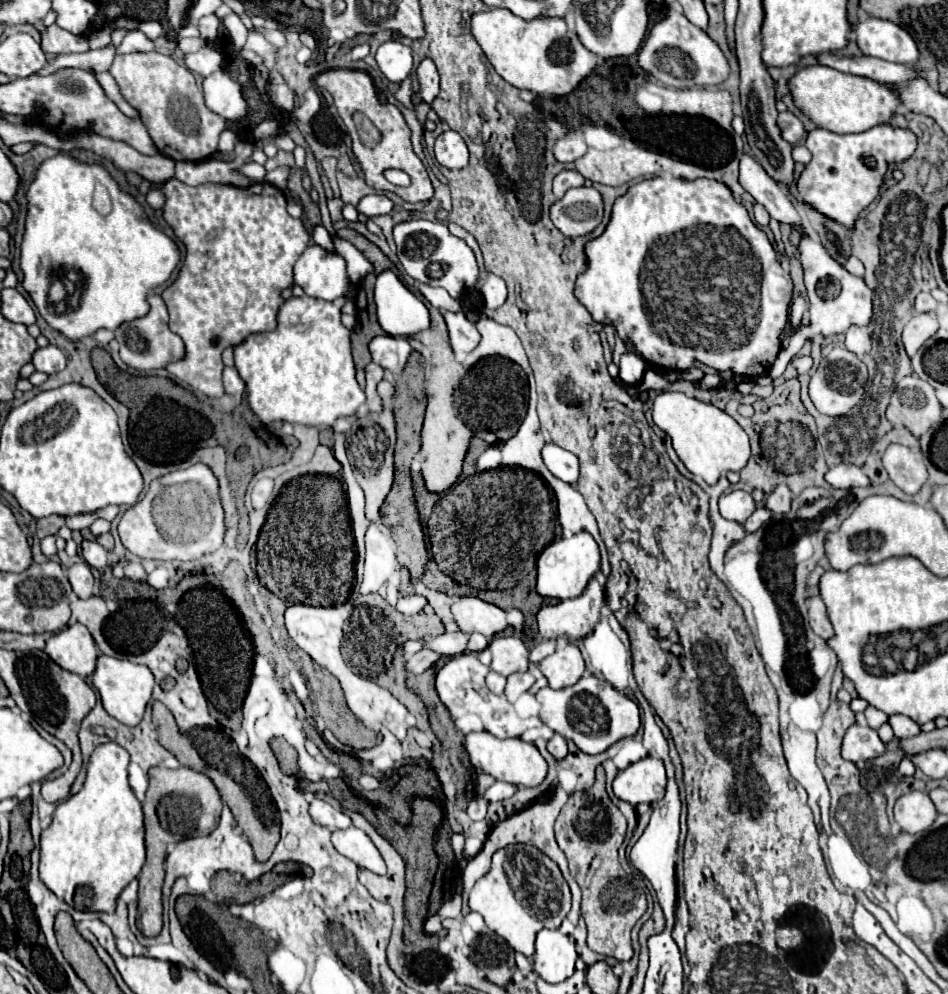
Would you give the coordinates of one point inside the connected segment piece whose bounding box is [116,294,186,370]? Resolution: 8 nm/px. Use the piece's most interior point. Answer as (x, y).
(147, 344)

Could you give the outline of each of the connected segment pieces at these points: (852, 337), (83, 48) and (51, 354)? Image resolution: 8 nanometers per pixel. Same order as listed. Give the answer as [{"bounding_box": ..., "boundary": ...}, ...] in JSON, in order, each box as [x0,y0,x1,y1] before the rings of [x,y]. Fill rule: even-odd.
[{"bounding_box":[846,326,870,356],"boundary":[[[850,326],[846,330],[846,348],[856,356],[864,356],[870,352],[870,332],[860,326]]]},{"bounding_box":[36,24,88,54],"boundary":[[[56,24],[50,26],[48,30],[44,30],[44,26],[36,26],[42,32],[42,48],[44,52],[52,52],[52,54],[74,54],[74,52],[88,52],[88,40],[82,36],[74,36],[62,28],[58,28]]]},{"bounding_box":[32,346,66,374],"boundary":[[[46,346],[46,348],[38,348],[34,352],[32,364],[38,372],[56,374],[56,372],[66,368],[66,356],[56,346]]]}]

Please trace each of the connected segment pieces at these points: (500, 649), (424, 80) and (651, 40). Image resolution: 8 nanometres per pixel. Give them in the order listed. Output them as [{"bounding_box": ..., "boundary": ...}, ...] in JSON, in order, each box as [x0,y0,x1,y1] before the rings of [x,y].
[{"bounding_box":[488,636,530,676],"boundary":[[[504,636],[504,638],[494,638],[488,646],[492,650],[492,670],[510,676],[514,672],[526,672],[530,662],[528,662],[528,648],[518,636]]]},{"bounding_box":[416,58,438,104],"boundary":[[[424,58],[416,70],[416,78],[420,82],[420,98],[422,102],[430,104],[436,96],[438,96],[438,72],[436,72],[436,66],[432,64],[432,60]]]},{"bounding_box":[638,2,726,88],"boundary":[[[678,2],[668,6],[666,18],[654,24],[646,42],[640,48],[638,64],[656,80],[672,88],[694,88],[694,86],[716,86],[726,80],[726,58],[716,42],[690,24]]]}]

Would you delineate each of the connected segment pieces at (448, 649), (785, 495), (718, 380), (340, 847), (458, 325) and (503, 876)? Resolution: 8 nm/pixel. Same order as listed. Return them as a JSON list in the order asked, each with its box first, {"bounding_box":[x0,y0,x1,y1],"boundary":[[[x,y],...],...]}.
[{"bounding_box":[426,630,468,656],"boundary":[[[460,630],[452,632],[452,634],[440,634],[440,636],[426,642],[426,646],[440,656],[462,654],[462,652],[466,652],[466,644],[468,644],[468,636],[462,634]]]},{"bounding_box":[766,484,792,514],"boundary":[[[778,484],[766,498],[766,506],[774,512],[774,514],[782,514],[782,512],[788,512],[790,510],[790,502],[792,502],[792,496],[790,496],[790,488],[786,484]]]},{"bounding_box":[698,374,724,390],"boundary":[[[706,374],[704,380],[698,382],[698,386],[700,386],[702,390],[714,390],[714,388],[718,388],[718,384],[722,384],[722,382],[724,382],[724,376],[720,376],[720,374]]]},{"bounding_box":[332,826,386,874],"boundary":[[[350,826],[346,830],[336,830],[332,832],[332,844],[340,854],[354,860],[360,868],[366,868],[376,874],[384,874],[386,864],[380,852],[376,850],[376,846],[372,844],[372,840],[368,840],[364,830],[356,826]]]},{"bounding_box":[444,312,480,356],"boundary":[[[444,312],[444,320],[448,324],[452,350],[458,356],[468,354],[468,352],[472,352],[478,346],[480,334],[478,334],[476,326],[462,312]]]},{"bounding_box":[468,844,570,954],"boundary":[[[510,844],[492,856],[490,870],[468,894],[468,908],[484,916],[486,926],[502,936],[516,952],[534,954],[534,938],[542,928],[558,928],[570,912],[570,888],[558,868],[534,844]]]}]

